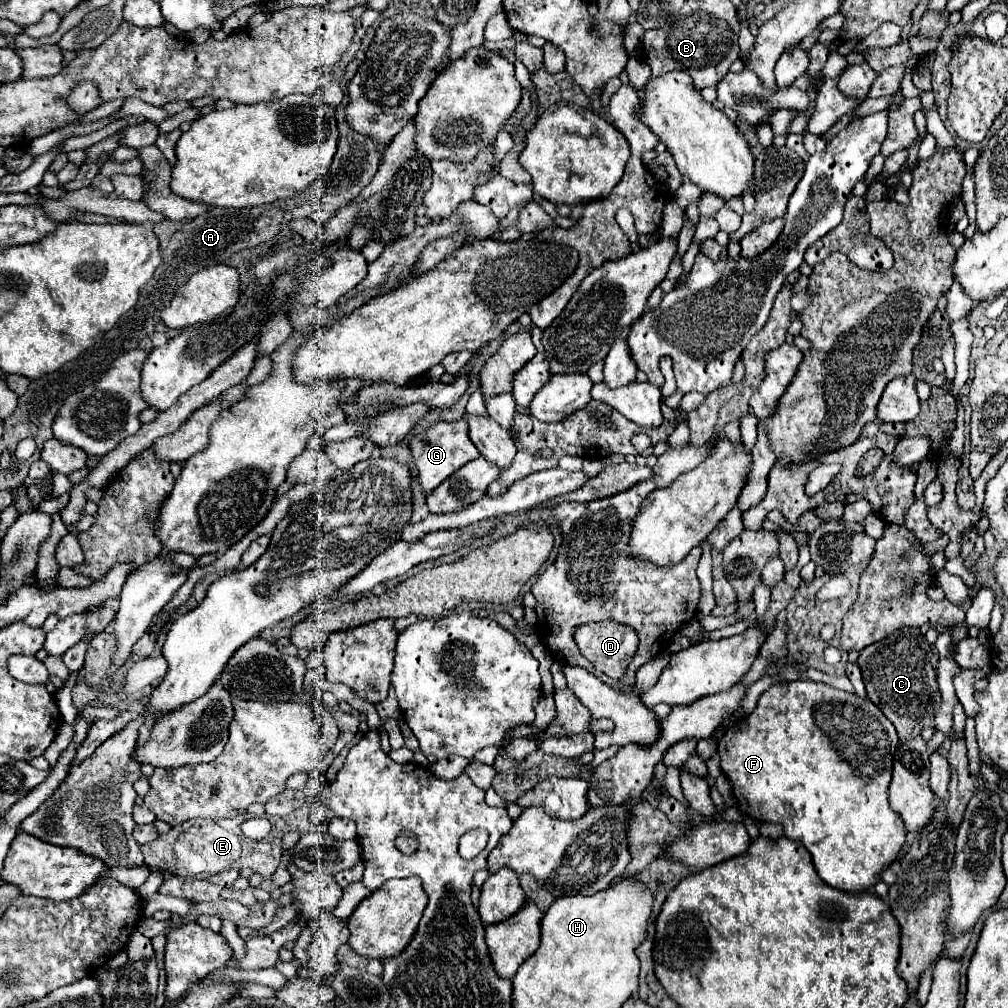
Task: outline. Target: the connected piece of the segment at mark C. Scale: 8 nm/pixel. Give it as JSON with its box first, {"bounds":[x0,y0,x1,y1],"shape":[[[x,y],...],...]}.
{"bounds":[858,631,942,741],"shape":[[[904,631],[904,635],[892,635],[892,639],[862,649],[858,665],[868,699],[894,723],[900,741],[918,737],[924,727],[934,729],[934,715],[940,709],[942,697],[936,683],[936,669],[932,669],[926,659],[924,635],[920,631]]]}

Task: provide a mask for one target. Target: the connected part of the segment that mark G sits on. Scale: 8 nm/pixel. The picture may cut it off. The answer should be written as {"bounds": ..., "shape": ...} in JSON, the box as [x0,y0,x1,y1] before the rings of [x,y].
{"bounds":[410,419,480,495],"shape":[[[458,419],[452,423],[440,421],[436,425],[432,425],[428,431],[422,431],[420,435],[412,437],[410,451],[412,451],[414,463],[418,469],[418,477],[420,477],[420,483],[422,483],[422,489],[426,495],[432,493],[444,479],[448,479],[462,465],[480,457],[480,451],[476,451],[474,443],[468,437],[468,423],[464,419]]]}

